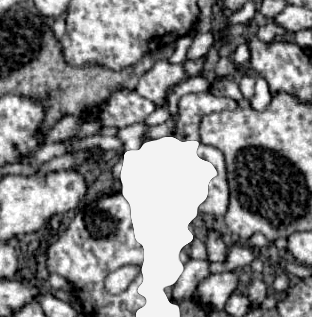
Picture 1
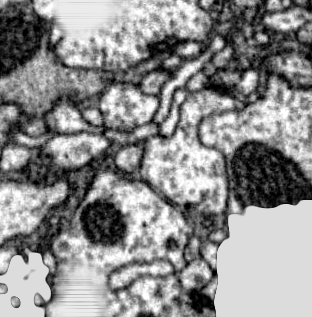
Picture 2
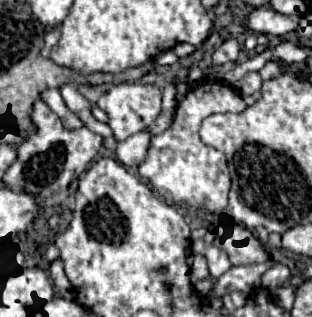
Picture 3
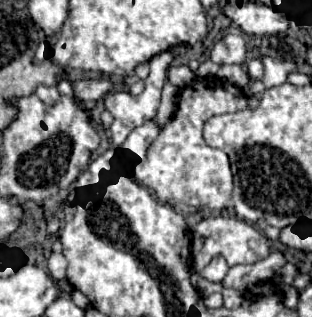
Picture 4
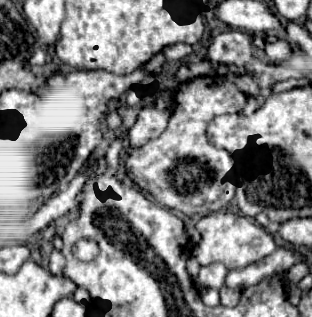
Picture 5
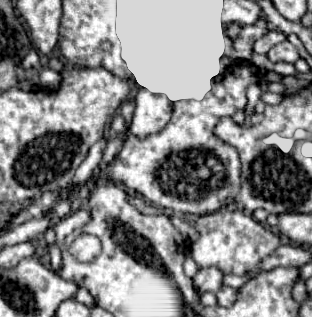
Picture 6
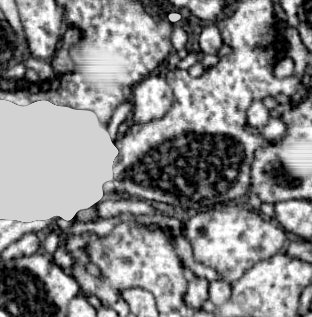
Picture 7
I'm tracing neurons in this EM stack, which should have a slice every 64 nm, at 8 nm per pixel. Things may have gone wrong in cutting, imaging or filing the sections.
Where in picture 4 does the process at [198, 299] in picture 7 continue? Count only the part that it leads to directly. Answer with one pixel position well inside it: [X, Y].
[216, 271]

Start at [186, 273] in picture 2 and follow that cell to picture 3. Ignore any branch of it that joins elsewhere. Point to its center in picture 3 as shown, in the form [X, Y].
[199, 271]

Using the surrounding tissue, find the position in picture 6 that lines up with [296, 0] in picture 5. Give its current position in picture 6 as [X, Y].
[296, 0]

